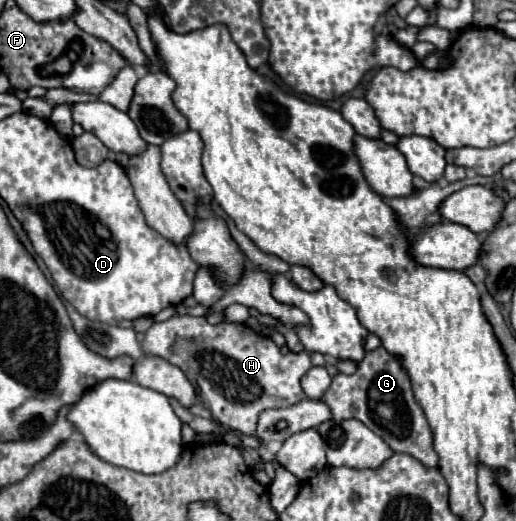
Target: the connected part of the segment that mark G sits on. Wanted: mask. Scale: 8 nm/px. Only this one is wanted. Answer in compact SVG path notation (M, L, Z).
M384 346L368 352L354 374L348 376L338 372L320 400L330 408L334 420L362 420L374 434L386 440L394 452L406 452L430 468L438 466L438 454L434 452L432 444L432 430L422 408L414 400L410 376Z

